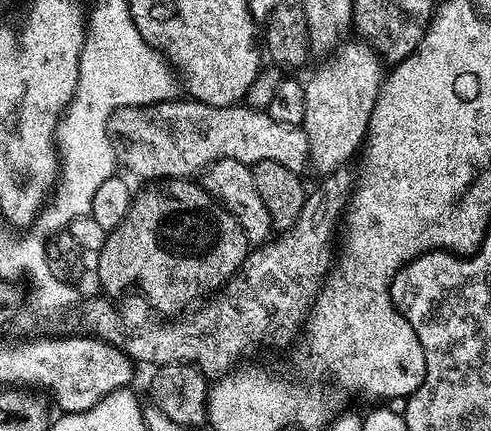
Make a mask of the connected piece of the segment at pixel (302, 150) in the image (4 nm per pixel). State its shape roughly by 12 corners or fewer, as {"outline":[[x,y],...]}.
{"outline":[[194,98],[118,107],[115,159],[143,182],[224,155],[309,164],[298,124]]}

